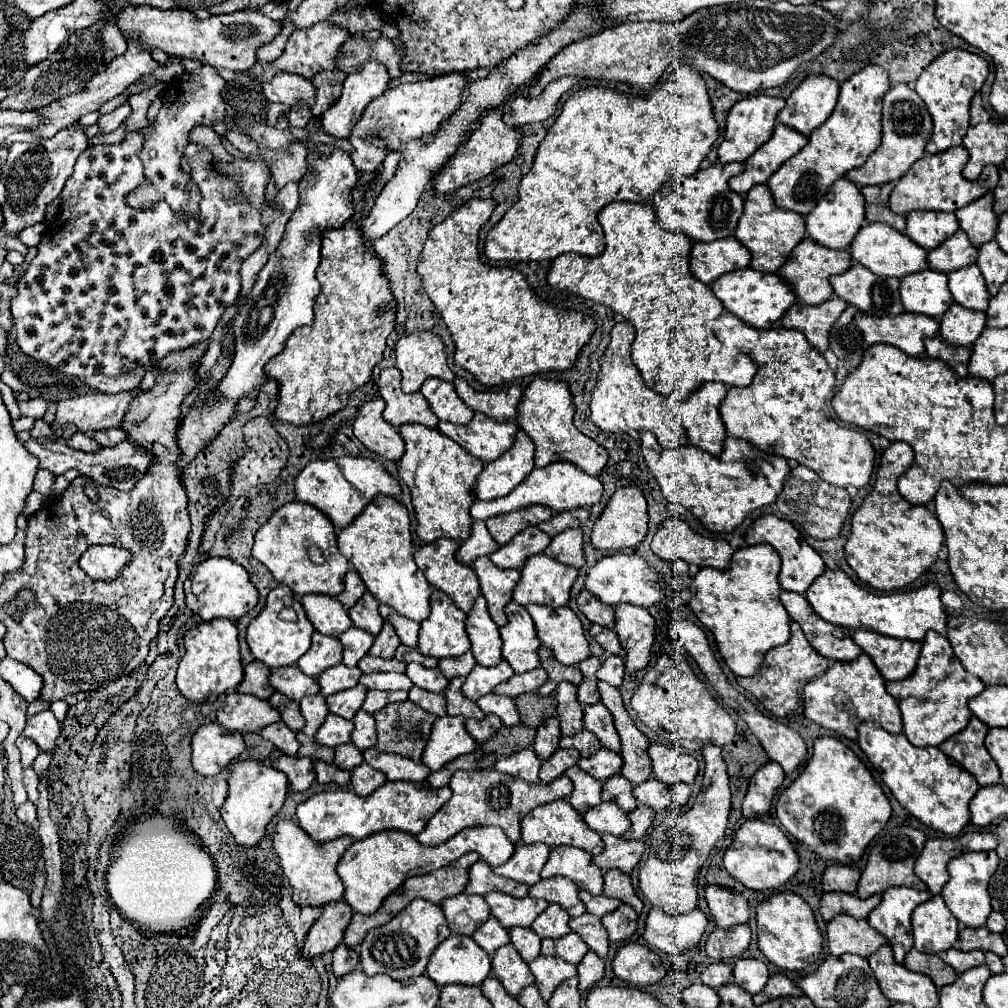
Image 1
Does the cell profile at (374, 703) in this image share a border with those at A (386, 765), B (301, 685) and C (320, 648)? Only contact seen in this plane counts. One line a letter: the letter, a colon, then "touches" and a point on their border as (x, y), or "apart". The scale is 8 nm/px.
A: apart
B: apart
C: apart

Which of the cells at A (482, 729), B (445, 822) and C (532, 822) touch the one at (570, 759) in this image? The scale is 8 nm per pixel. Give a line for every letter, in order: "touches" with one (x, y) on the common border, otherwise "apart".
A: apart
B: touches (551, 781)
C: apart

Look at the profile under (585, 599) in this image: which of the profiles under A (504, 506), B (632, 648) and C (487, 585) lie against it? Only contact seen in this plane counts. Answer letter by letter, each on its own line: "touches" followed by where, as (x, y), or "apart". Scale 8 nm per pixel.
A: apart
B: touches (614, 616)
C: apart

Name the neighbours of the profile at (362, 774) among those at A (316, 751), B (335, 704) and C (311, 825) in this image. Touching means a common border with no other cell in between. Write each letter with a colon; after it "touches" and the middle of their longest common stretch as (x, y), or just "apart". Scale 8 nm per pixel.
A: apart
B: apart
C: touches (371, 792)

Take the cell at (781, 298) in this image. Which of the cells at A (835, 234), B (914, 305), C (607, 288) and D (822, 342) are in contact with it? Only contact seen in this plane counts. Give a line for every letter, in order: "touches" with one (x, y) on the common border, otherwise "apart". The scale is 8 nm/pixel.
A: apart
B: apart
C: touches (717, 297)
D: touches (786, 311)

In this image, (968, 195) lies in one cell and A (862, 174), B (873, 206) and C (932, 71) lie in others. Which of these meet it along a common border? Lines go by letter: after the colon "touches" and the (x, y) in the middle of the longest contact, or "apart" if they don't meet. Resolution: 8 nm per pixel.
A: touches (910, 167)
B: touches (890, 207)
C: touches (943, 150)

